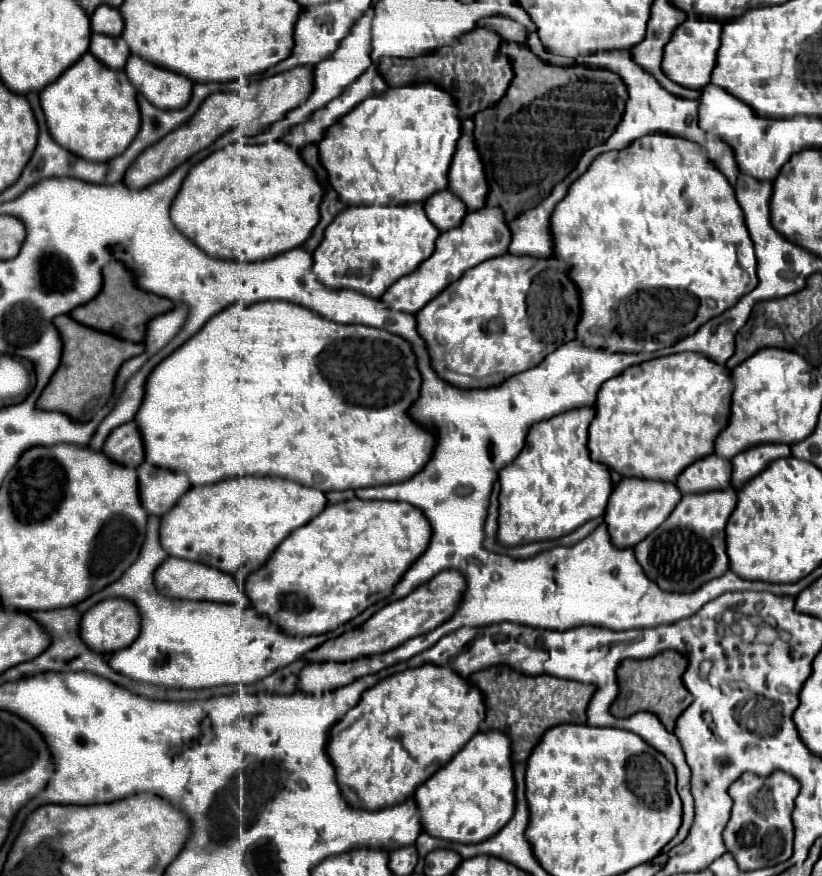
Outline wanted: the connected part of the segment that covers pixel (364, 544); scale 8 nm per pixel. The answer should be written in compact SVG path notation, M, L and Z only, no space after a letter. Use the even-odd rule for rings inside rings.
M350 499L336 505L326 505L320 515L292 531L270 555L270 559L244 579L244 591L252 609L262 617L268 617L284 633L294 637L328 633L354 619L376 601L386 599L398 579L424 553L428 541L428 521L408 503Z

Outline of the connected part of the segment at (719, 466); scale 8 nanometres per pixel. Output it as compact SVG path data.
M706 455L692 465L688 465L676 479L676 487L682 495L702 493L714 489L730 487L730 461L712 455Z

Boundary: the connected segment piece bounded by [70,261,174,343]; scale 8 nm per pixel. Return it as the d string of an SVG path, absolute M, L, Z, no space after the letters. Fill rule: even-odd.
M110 261L104 267L104 285L102 285L102 291L92 301L88 301L86 305L76 307L70 313L70 317L74 321L80 321L80 325L88 325L90 329L106 331L106 333L110 333L114 337L120 337L120 339L126 339L126 341L132 341L132 343L140 343L142 337L144 337L146 323L152 317L156 317L158 313L168 311L170 307L174 307L174 303L170 303L168 299L156 297L152 293L138 291L136 285L134 285L132 273L126 271L126 267L122 263Z

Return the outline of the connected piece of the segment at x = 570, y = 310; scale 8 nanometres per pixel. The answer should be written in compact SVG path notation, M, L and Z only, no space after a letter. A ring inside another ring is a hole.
M502 255L502 257L494 257L494 259L484 261L474 269L468 269L462 279L448 285L438 297L434 297L430 303L426 303L416 313L416 331L426 341L430 361L432 361L432 369L436 371L436 375L440 379L444 379L446 383L450 383L450 385L454 385L458 389L486 389L486 387L494 387L494 385L504 383L508 377L512 377L516 373L522 373L522 371L526 371L530 367L536 367L548 353L552 353L560 345L572 341L574 339L574 321L576 319L578 319L578 291L574 289L572 281L566 277L566 269L562 269L560 261L554 261L552 257L550 259L534 259L534 257Z

